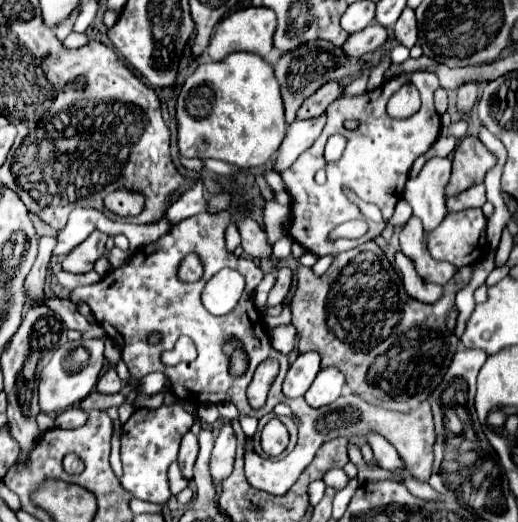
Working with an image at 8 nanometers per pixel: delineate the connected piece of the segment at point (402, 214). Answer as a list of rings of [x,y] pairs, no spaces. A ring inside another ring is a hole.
[[[400,199],[398,205],[396,205],[396,211],[394,211],[394,217],[390,219],[390,223],[404,225],[410,217],[412,217],[412,207],[408,207],[408,203],[404,199]]]

